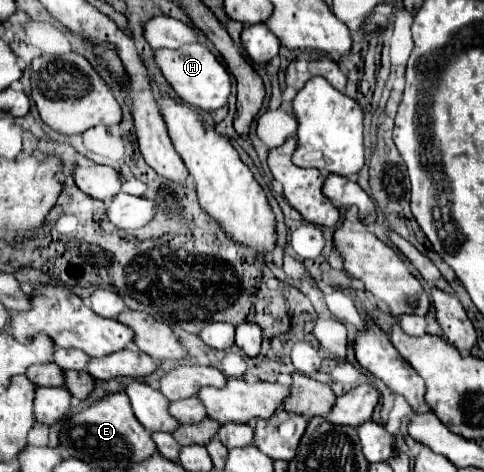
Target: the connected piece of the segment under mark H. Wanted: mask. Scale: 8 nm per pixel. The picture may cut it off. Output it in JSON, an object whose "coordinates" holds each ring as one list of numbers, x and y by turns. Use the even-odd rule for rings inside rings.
{"coordinates":[[190,43,178,49,154,49,154,61,158,69,162,71,164,79,168,81,168,85,176,91,176,95,186,105,192,105,204,111,216,111,226,103,230,95,230,87,232,87,230,75,208,47,200,43]]}

